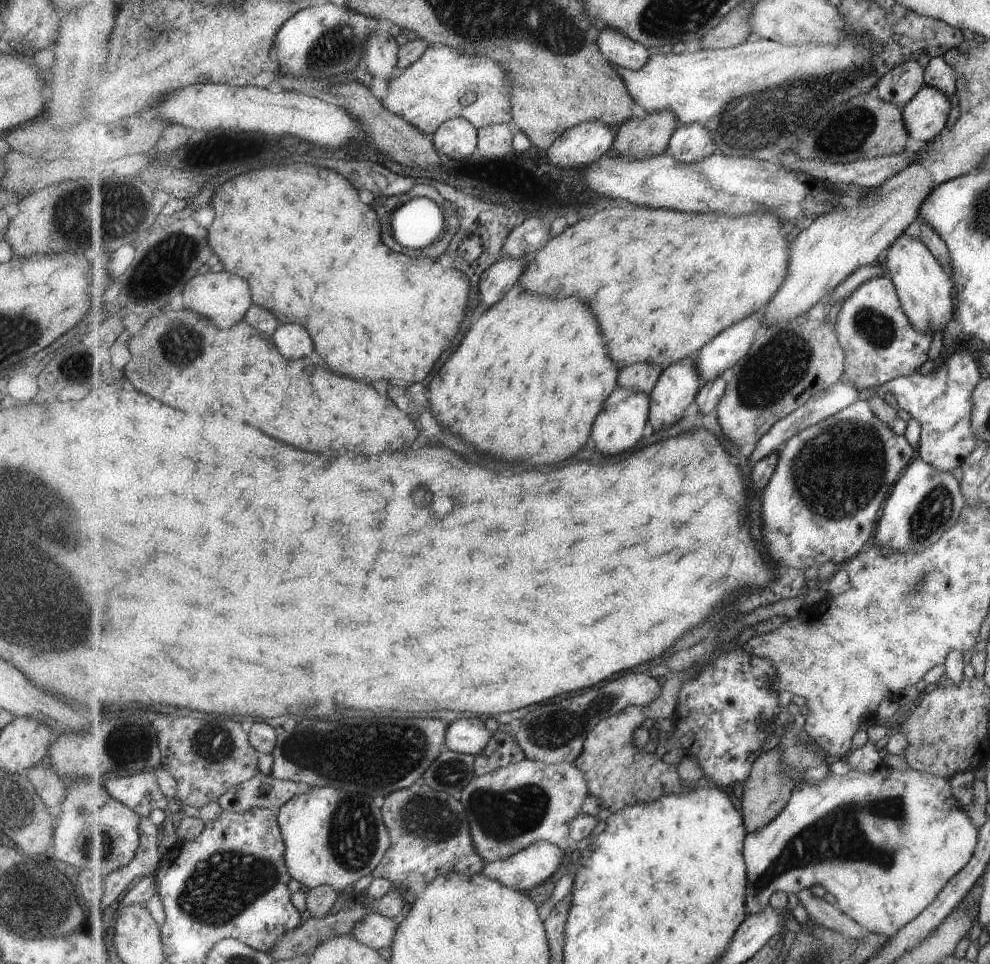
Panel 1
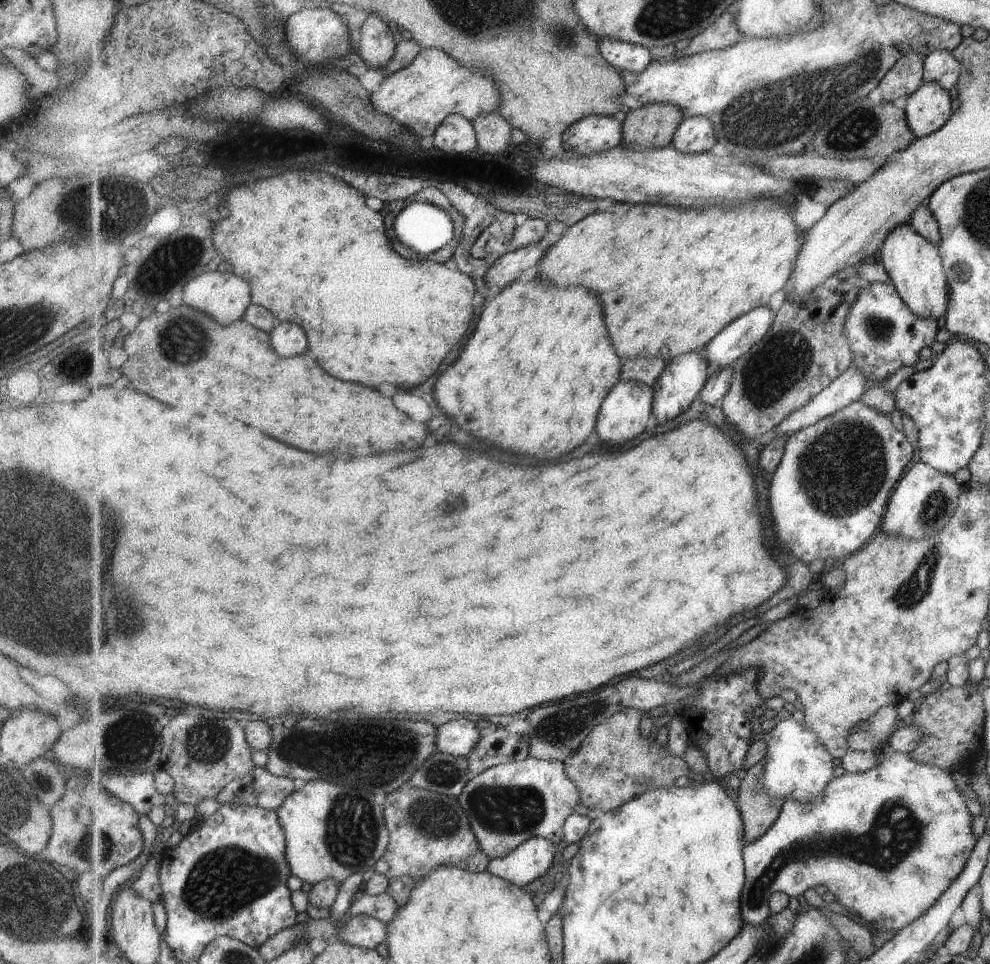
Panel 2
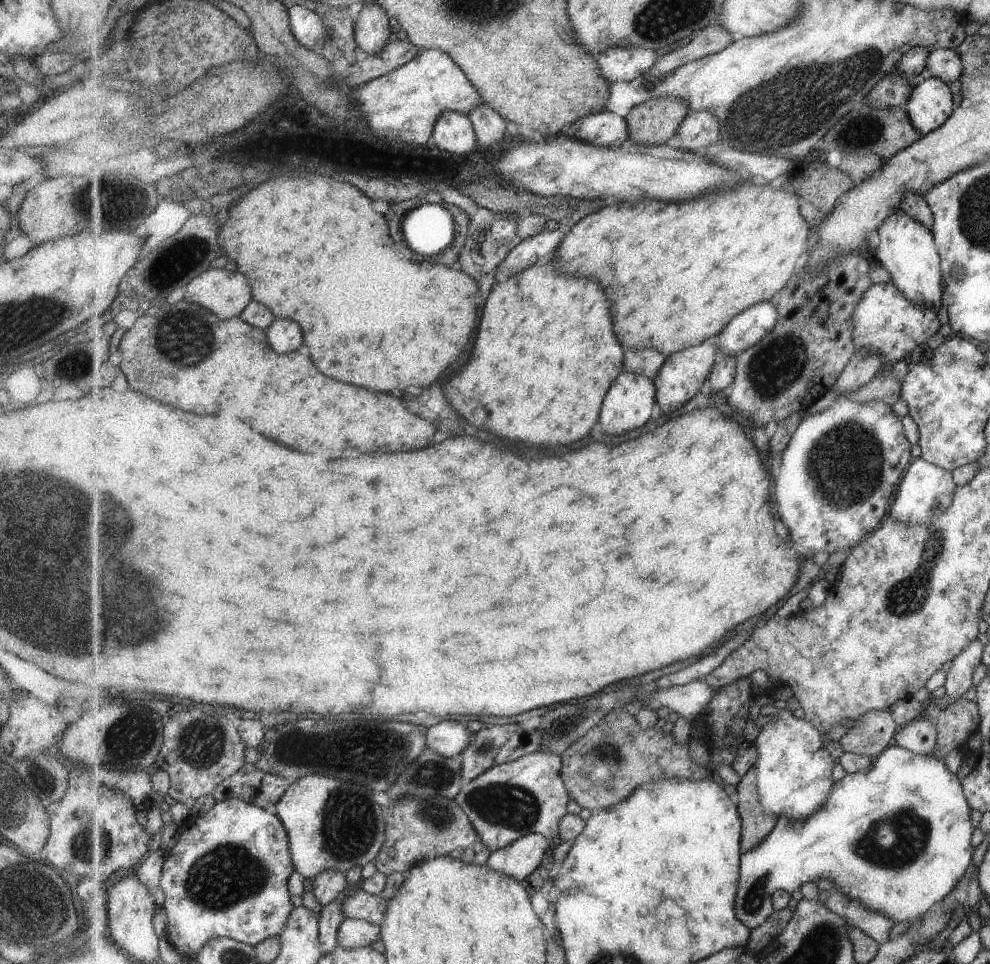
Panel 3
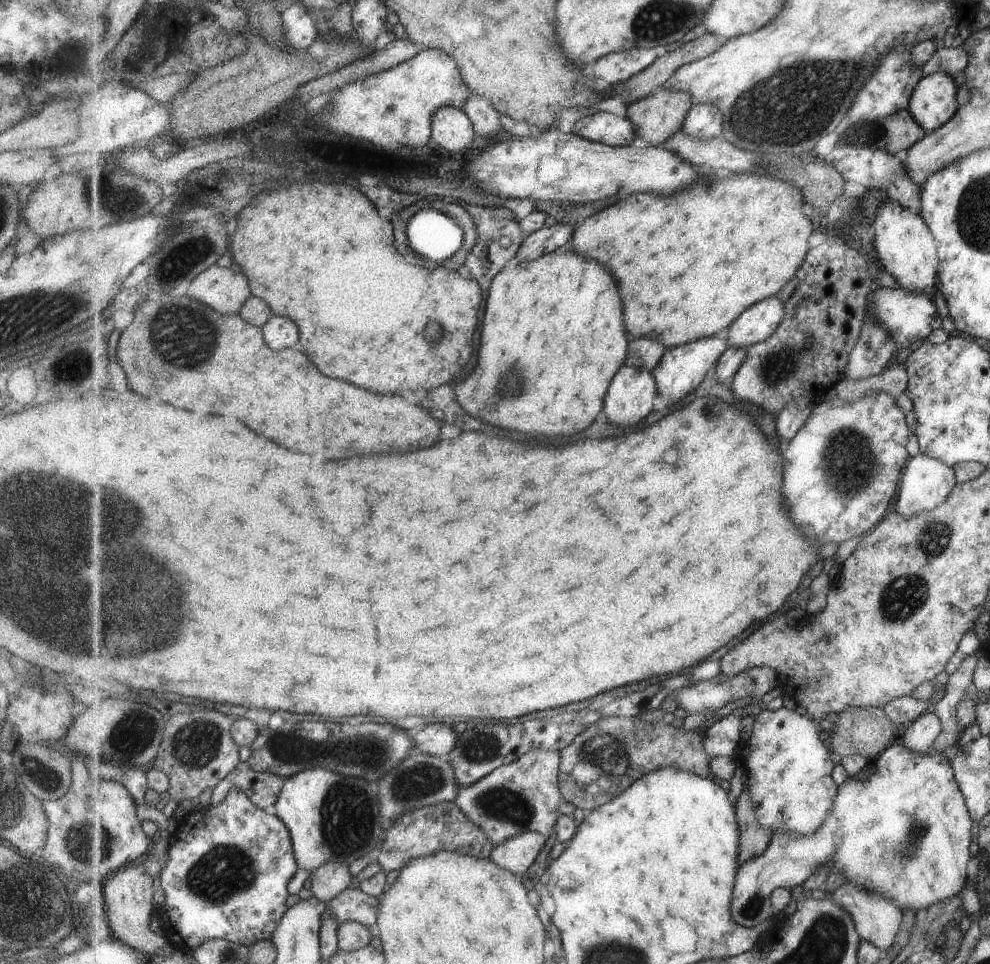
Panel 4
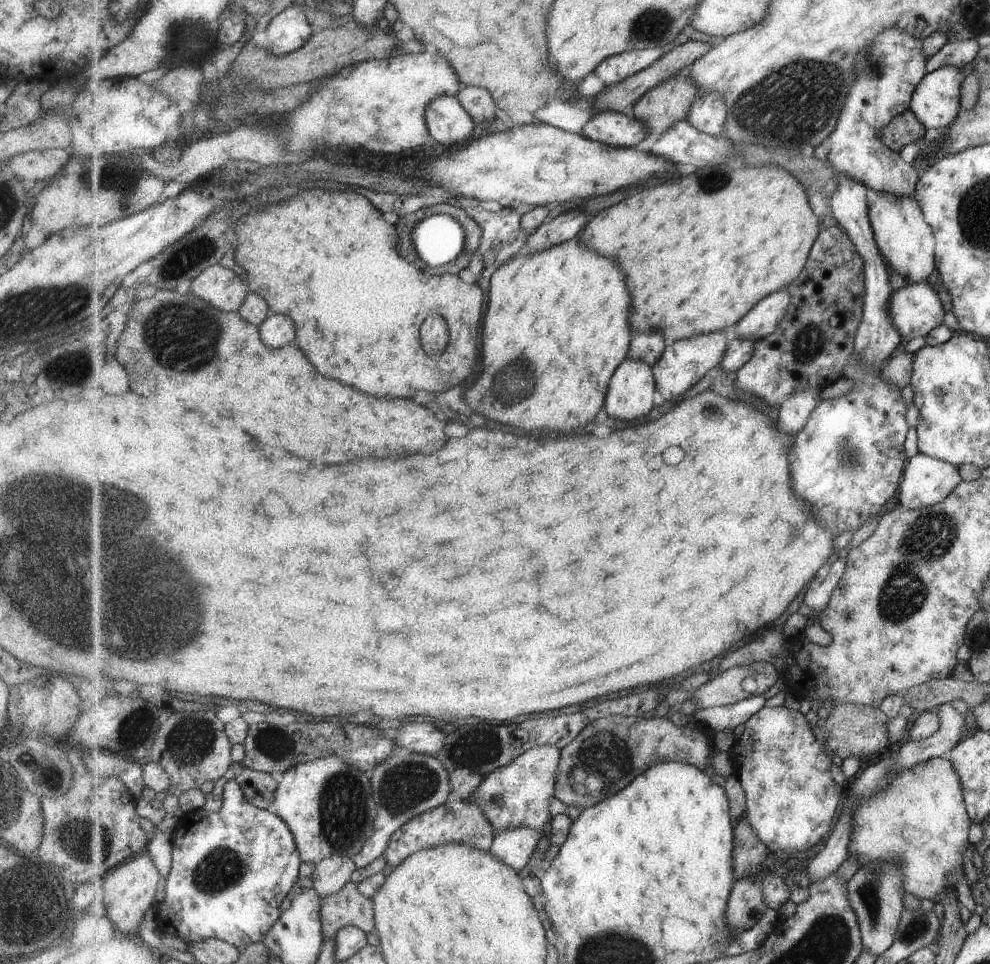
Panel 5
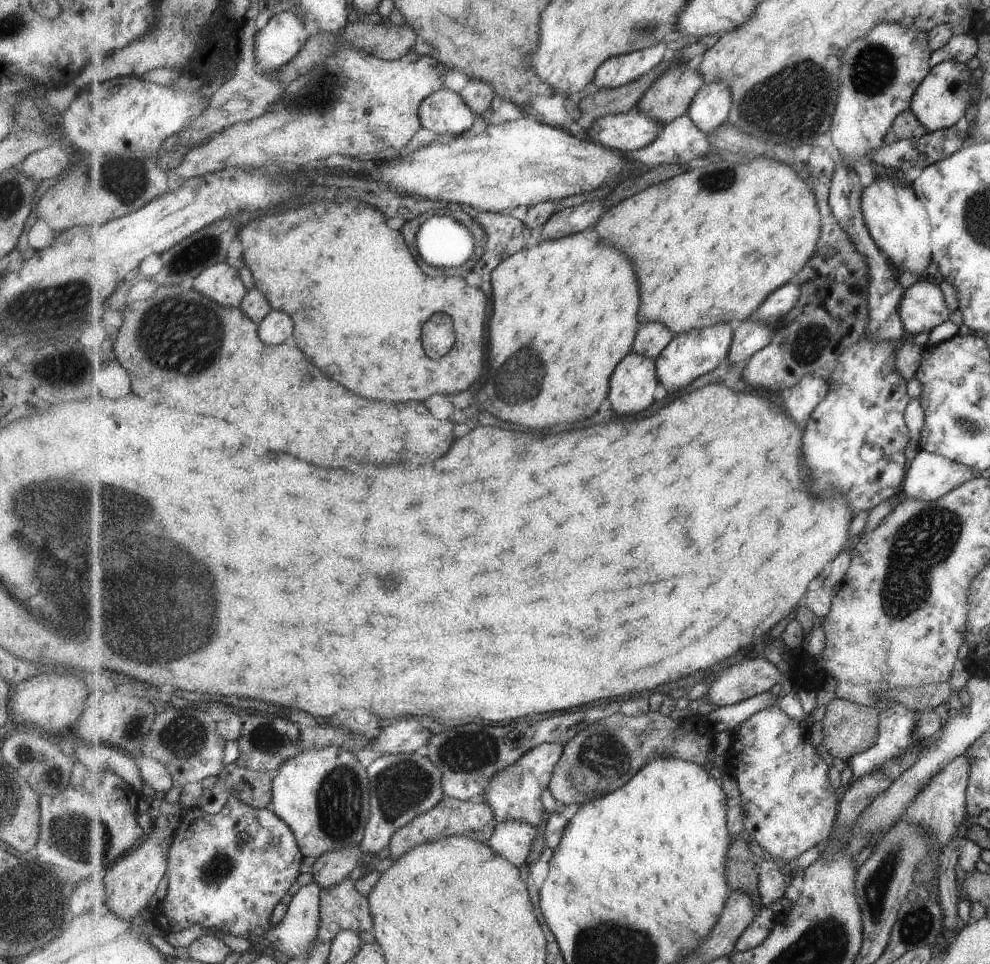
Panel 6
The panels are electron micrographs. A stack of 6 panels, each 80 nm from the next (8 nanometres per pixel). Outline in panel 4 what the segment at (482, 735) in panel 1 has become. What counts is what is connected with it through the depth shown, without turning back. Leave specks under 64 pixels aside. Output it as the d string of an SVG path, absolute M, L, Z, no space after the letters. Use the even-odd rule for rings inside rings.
M450 722L433 723L425 728L412 730L415 732L416 748L419 752L426 752L437 756L449 756L457 746L460 734L451 728Z

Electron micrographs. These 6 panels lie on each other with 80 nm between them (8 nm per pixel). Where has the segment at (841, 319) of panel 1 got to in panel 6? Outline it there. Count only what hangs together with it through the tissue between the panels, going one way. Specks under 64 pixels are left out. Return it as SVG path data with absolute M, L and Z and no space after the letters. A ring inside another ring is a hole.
M919 278L903 291L897 314L907 339L919 332L929 333L933 326L947 320L949 310L943 304L941 290L931 284L931 279Z

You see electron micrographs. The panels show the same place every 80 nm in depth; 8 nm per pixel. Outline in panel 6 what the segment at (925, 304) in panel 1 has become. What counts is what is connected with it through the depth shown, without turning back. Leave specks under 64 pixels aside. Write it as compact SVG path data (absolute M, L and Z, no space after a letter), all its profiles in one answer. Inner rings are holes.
M895 177L874 180L862 196L862 211L872 237L899 270L923 276L929 268L931 225L924 204L913 189Z

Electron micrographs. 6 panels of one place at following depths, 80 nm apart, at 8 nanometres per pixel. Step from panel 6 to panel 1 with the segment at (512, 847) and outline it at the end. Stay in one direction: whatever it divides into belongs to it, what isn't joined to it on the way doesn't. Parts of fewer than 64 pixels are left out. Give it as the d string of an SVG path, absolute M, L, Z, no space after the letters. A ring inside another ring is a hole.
M537 841L521 852L514 854L513 857L487 864L481 874L487 878L502 882L509 888L528 892L531 888L535 888L535 886L541 884L541 882L545 882L547 878L551 878L557 872L557 868L563 864L563 857L568 854L570 852L565 852L564 849L552 842Z

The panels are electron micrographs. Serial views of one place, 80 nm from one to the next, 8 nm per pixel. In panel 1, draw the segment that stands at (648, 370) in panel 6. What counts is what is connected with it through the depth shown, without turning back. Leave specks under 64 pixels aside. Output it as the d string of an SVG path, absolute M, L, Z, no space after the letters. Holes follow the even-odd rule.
M621 387L615 389L593 425L593 440L597 442L597 448L611 456L635 448L643 438L643 430L647 422L650 422L650 412L651 397L647 393L638 393L634 389Z

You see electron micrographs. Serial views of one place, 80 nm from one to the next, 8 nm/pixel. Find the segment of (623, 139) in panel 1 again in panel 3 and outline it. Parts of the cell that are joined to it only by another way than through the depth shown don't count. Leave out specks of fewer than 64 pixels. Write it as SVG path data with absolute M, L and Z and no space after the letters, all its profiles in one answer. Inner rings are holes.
M653 96L627 115L630 138L638 145L667 145L690 111L684 99Z

